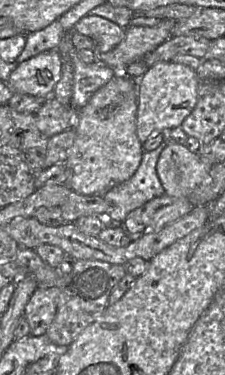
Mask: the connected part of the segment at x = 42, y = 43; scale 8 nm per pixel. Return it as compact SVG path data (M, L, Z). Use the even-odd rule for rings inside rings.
M57 19L38 31L23 34L26 36L26 43L19 54L18 64L42 52L57 49L65 33Z

